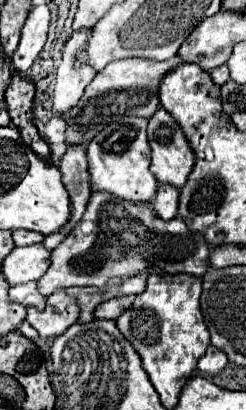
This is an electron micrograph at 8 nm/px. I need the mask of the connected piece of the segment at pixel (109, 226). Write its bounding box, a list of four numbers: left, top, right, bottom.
[38,192,208,296]

